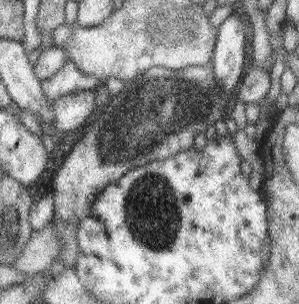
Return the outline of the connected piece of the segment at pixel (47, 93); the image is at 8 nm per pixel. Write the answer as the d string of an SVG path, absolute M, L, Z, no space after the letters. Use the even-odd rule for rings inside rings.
M69 60L60 70L57 70L50 78L40 81L40 88L44 98L50 103L59 96L77 93L80 91L94 90L100 80L93 76L82 74Z

